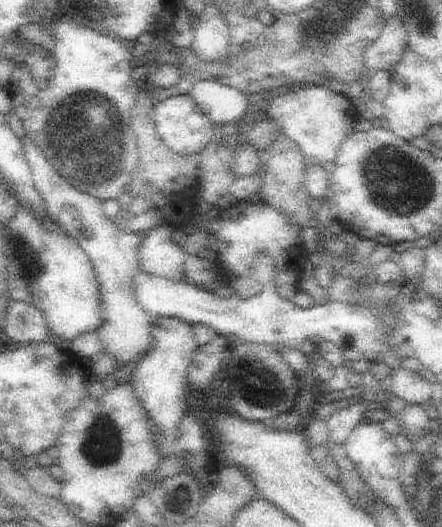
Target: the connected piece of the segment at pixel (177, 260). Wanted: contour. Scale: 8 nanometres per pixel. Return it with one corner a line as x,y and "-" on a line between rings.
164,224
146,233
138,250
139,269
142,272
174,282
187,280
185,260
188,254
174,242
175,233
171,226

